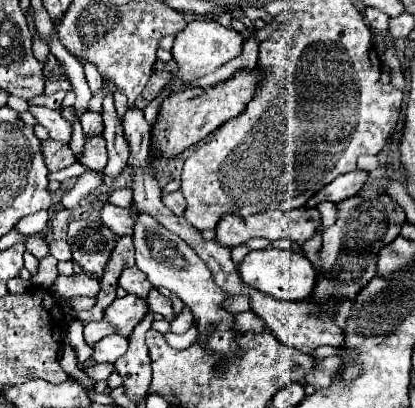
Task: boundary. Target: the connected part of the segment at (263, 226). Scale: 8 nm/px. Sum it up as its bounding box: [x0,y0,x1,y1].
[215,208,321,246]

